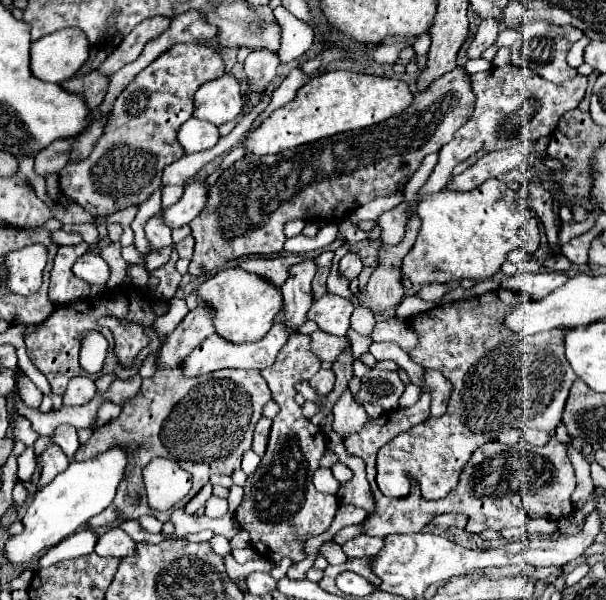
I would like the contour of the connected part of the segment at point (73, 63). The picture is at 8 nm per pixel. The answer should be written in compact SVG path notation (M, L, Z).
M62 29L62 33L52 33L50 37L42 37L30 45L30 73L36 79L62 83L76 75L76 71L88 59L88 45L78 29Z

